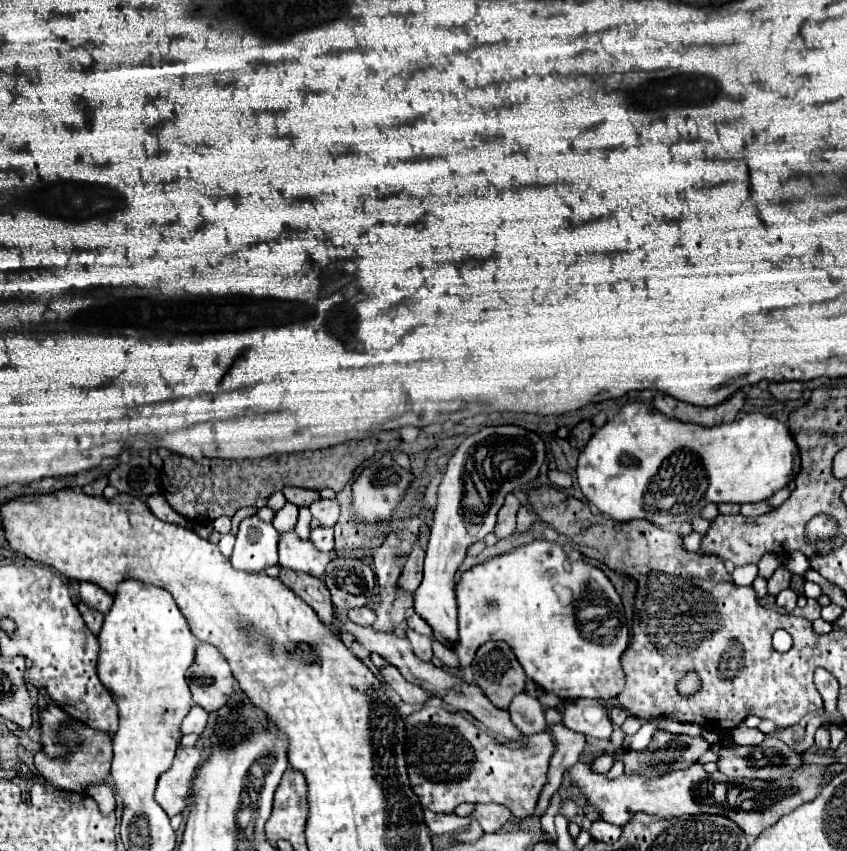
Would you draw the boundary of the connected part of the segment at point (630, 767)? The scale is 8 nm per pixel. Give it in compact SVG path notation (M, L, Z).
M656 730L650 744L644 750L620 748L620 750L612 752L612 756L614 756L614 760L624 762L624 774L642 774L646 778L656 778L662 774L670 774L674 770L690 768L694 762L698 762L698 758L706 750L710 750L710 744L700 736L686 736L686 734L672 734L666 730Z

